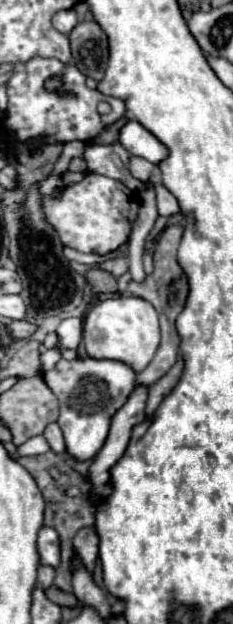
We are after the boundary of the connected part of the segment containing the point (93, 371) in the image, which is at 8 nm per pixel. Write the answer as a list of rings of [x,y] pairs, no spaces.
[[[76,358],[72,362],[60,360],[54,370],[44,374],[44,380],[48,388],[58,396],[60,400],[60,418],[58,426],[64,432],[66,452],[82,462],[92,460],[94,454],[102,448],[112,416],[118,408],[128,400],[130,392],[134,390],[134,370],[122,362],[110,362],[110,360],[94,360],[94,358]]]

